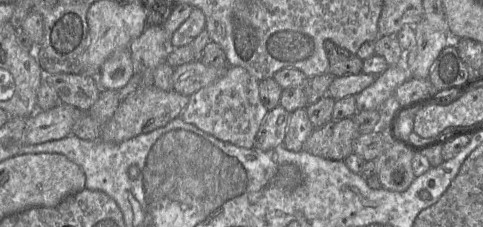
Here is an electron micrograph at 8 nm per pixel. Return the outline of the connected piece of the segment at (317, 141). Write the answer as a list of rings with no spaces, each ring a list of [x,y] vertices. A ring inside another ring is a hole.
[[[352,117],[331,120],[321,128],[314,128],[302,150],[329,160],[345,160],[353,153],[360,132]]]

